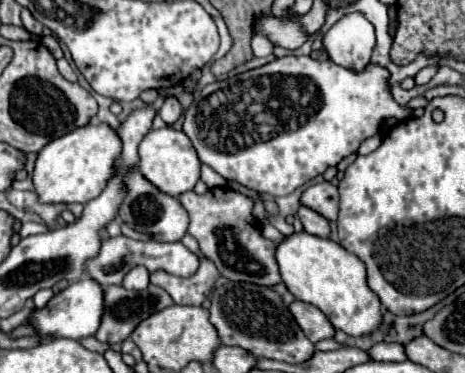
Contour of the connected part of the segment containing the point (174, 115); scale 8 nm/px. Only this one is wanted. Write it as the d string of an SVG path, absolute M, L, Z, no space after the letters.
M167 97L165 103L163 103L163 107L161 107L161 111L159 111L161 119L163 119L167 125L173 125L173 123L179 119L181 113L183 113L183 107L181 107L181 103L179 103L175 97Z

